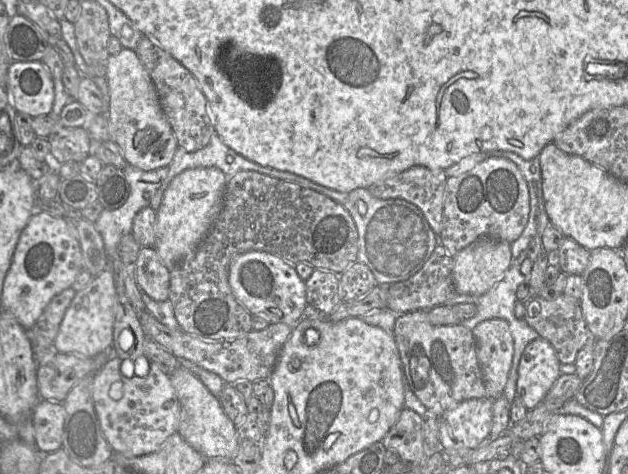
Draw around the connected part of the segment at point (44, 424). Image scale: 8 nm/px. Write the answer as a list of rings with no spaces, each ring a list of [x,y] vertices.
[[[40,400],[32,412],[34,446],[40,453],[62,447],[65,409],[62,402]]]

